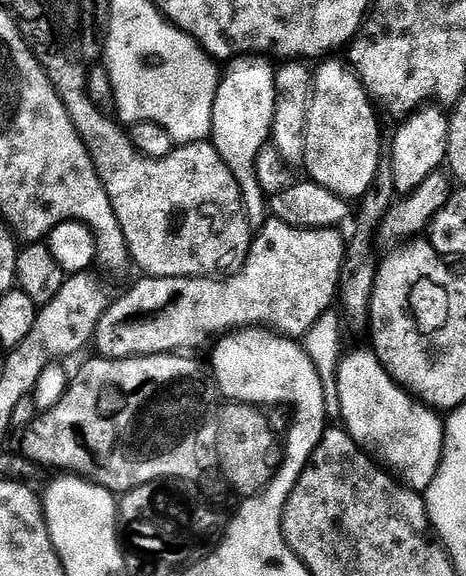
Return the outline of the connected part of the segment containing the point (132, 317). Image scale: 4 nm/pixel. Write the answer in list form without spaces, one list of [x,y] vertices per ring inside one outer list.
[[[268,219],[260,231],[255,234],[254,244],[248,257],[244,261],[244,266],[237,269],[235,273],[225,276],[223,279],[215,277],[150,277],[145,276],[144,281],[140,281],[129,293],[124,293],[116,302],[109,304],[100,321],[96,324],[94,334],[94,346],[96,353],[101,357],[109,359],[114,357],[153,357],[155,353],[175,354],[177,351],[188,351],[191,345],[200,345],[207,337],[215,338],[223,331],[234,331],[239,327],[267,327],[283,336],[293,339],[303,338],[305,333],[314,327],[314,323],[322,314],[329,312],[333,308],[338,297],[340,288],[340,272],[344,266],[344,255],[346,252],[346,237],[340,234],[341,230],[336,227],[317,227],[314,229],[299,229],[293,225],[287,225],[284,221]]]

